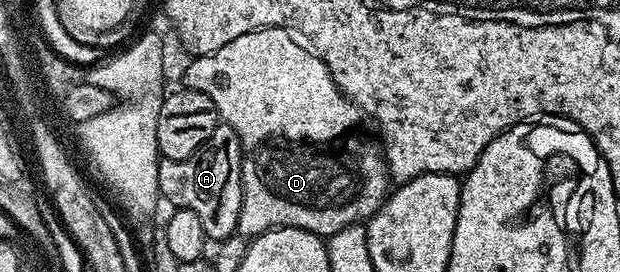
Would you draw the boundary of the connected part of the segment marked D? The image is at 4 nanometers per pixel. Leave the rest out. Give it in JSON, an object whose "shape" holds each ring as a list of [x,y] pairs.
{"shape":[[[282,28],[251,30],[242,36],[238,36],[238,40],[230,40],[230,44],[222,44],[222,48],[218,48],[218,52],[197,54],[191,60],[193,62],[184,70],[183,85],[189,90],[200,90],[206,96],[210,96],[210,100],[214,100],[214,108],[220,113],[221,123],[234,128],[234,132],[240,141],[242,212],[238,216],[238,224],[236,225],[236,234],[239,237],[251,240],[257,238],[259,234],[264,234],[267,230],[277,230],[278,228],[302,228],[306,232],[327,236],[347,226],[363,223],[378,213],[380,205],[390,193],[390,175],[381,147],[375,141],[372,143],[364,135],[363,128],[360,127],[363,122],[366,122],[366,115],[360,107],[354,105],[341,92],[336,81],[332,79],[332,73],[328,71],[327,64],[320,59],[319,54],[309,49],[303,41],[297,40],[292,31]]]}

